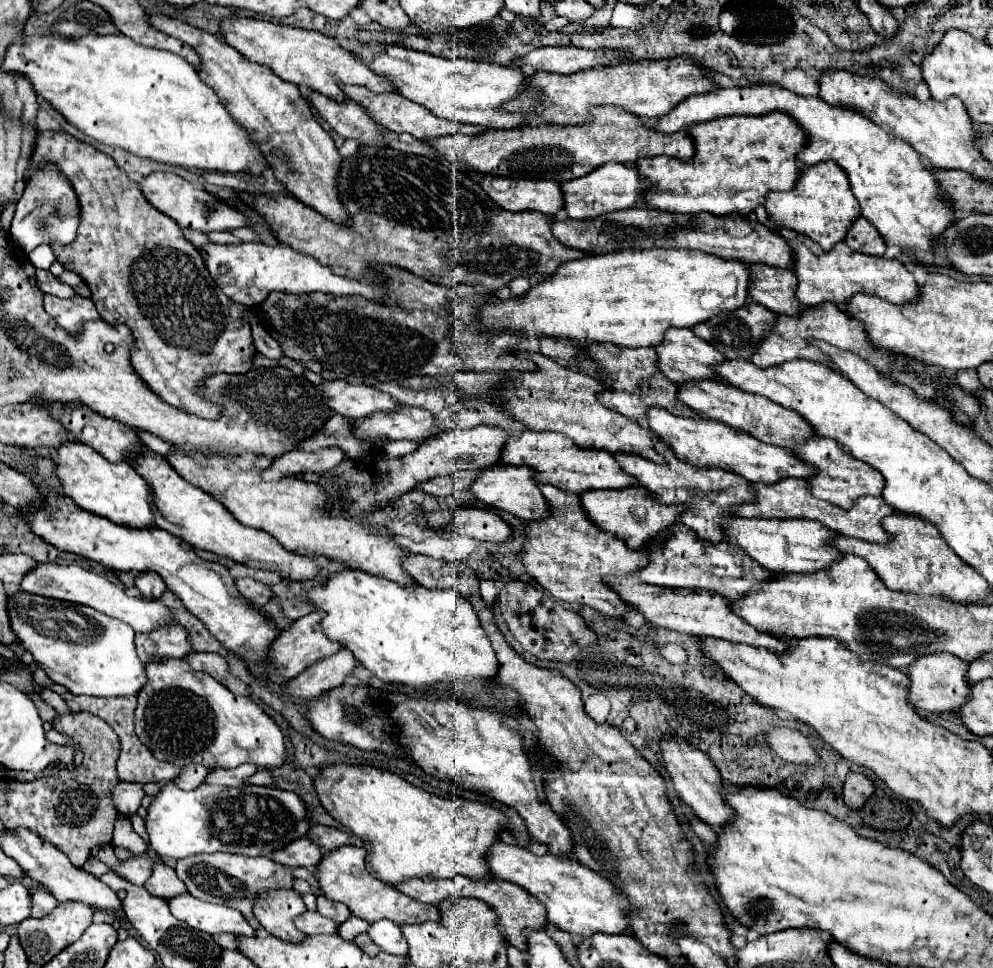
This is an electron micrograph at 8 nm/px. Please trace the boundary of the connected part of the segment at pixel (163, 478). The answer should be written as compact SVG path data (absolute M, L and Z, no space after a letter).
M150 451L132 465L152 487L152 503L156 507L156 525L164 531L178 535L188 545L204 551L212 551L222 557L230 557L238 563L276 571L282 579L290 581L302 581L302 579L314 579L318 575L318 567L310 557L296 555L292 551L286 551L270 533L264 533L260 529L252 529L246 525L240 525L232 515L228 515L228 509L224 509L218 501L214 501L210 495L206 495L202 489L196 489L192 483L184 481L170 465L168 461Z

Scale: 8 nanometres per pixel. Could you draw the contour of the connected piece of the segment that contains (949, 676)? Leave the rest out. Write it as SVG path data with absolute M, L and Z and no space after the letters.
M930 653L930 655L916 657L916 661L912 661L906 667L906 675L910 679L910 685L908 685L910 705L914 709L922 709L928 713L956 711L970 697L966 669L968 669L968 663L958 657L952 657L950 653Z

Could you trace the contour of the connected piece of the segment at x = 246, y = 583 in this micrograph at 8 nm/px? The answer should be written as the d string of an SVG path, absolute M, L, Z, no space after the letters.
M250 577L236 579L236 589L246 601L250 601L252 605L258 605L258 607L262 607L264 603L268 603L272 599L272 591L264 583L250 579Z

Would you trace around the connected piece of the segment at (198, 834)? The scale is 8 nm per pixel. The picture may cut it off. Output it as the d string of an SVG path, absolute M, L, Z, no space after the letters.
M174 783L162 785L148 805L144 819L150 849L162 859L182 859L196 853L240 853L240 855L270 855L272 851L304 837L310 823L306 807L298 795L276 787L218 787L200 785L192 791L182 791Z

